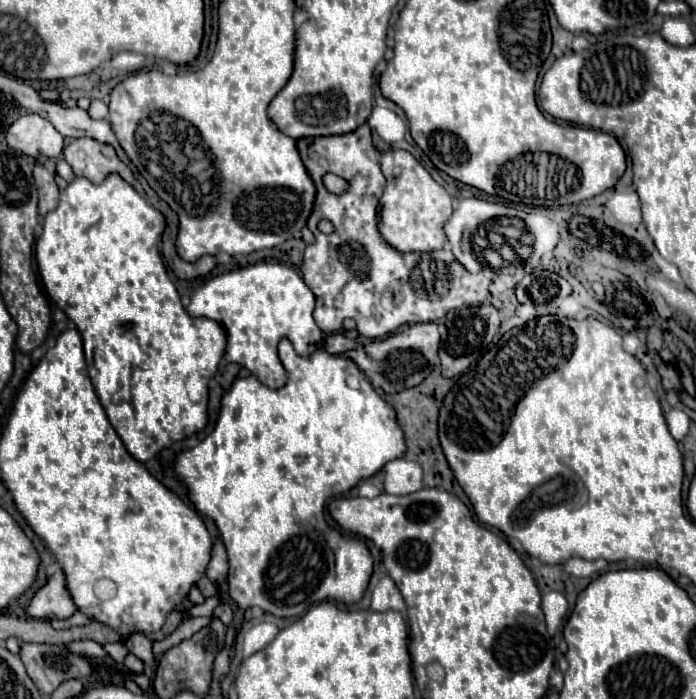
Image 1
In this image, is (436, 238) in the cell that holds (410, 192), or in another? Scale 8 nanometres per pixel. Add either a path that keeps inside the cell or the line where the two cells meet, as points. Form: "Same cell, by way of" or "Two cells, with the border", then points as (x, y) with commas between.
Same cell, by way of (411, 225)

